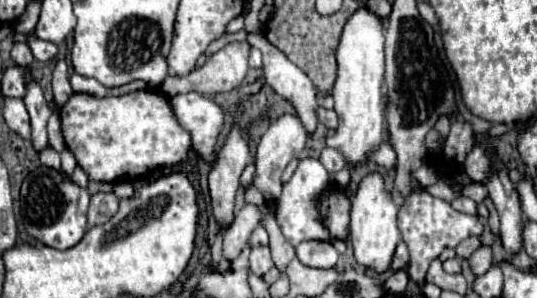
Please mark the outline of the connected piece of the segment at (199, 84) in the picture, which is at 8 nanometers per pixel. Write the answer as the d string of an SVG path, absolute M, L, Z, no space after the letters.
M229 42L219 52L215 52L207 60L207 64L193 70L191 74L187 74L187 76L167 76L165 82L161 84L161 90L169 98L173 98L175 94L187 94L187 92L197 92L197 94L203 94L203 96L211 96L211 94L217 94L217 92L229 92L243 82L243 78L249 70L247 56L249 56L249 44L247 42Z

